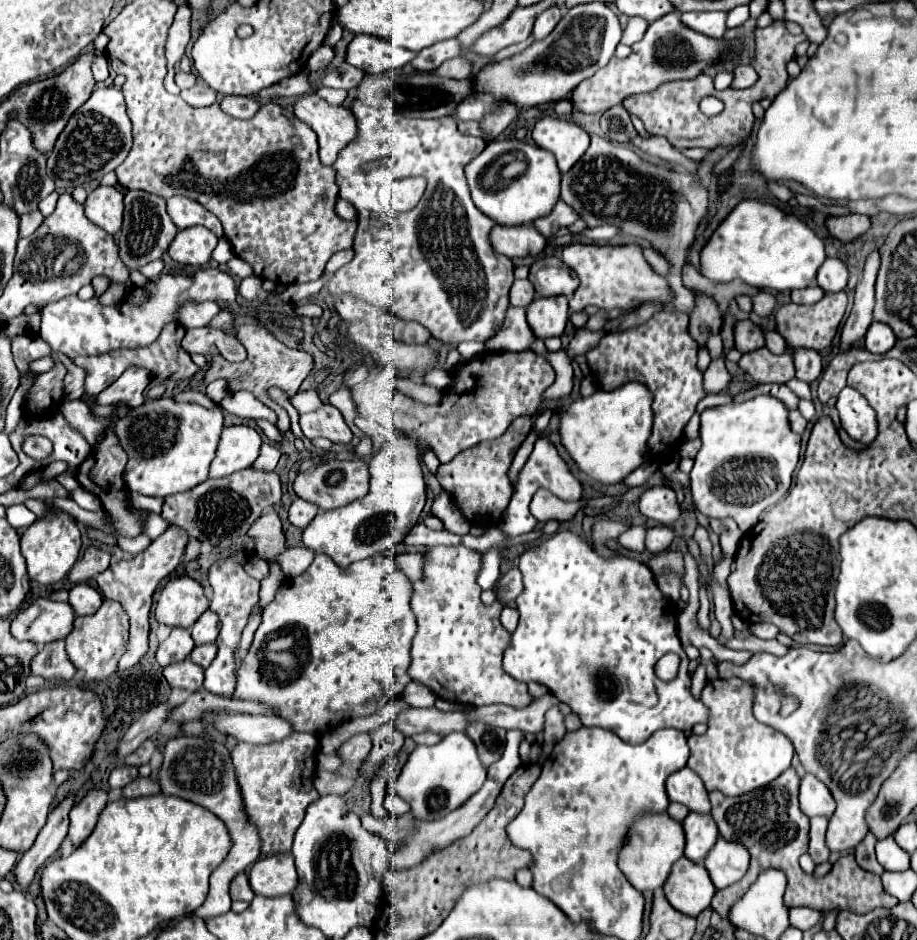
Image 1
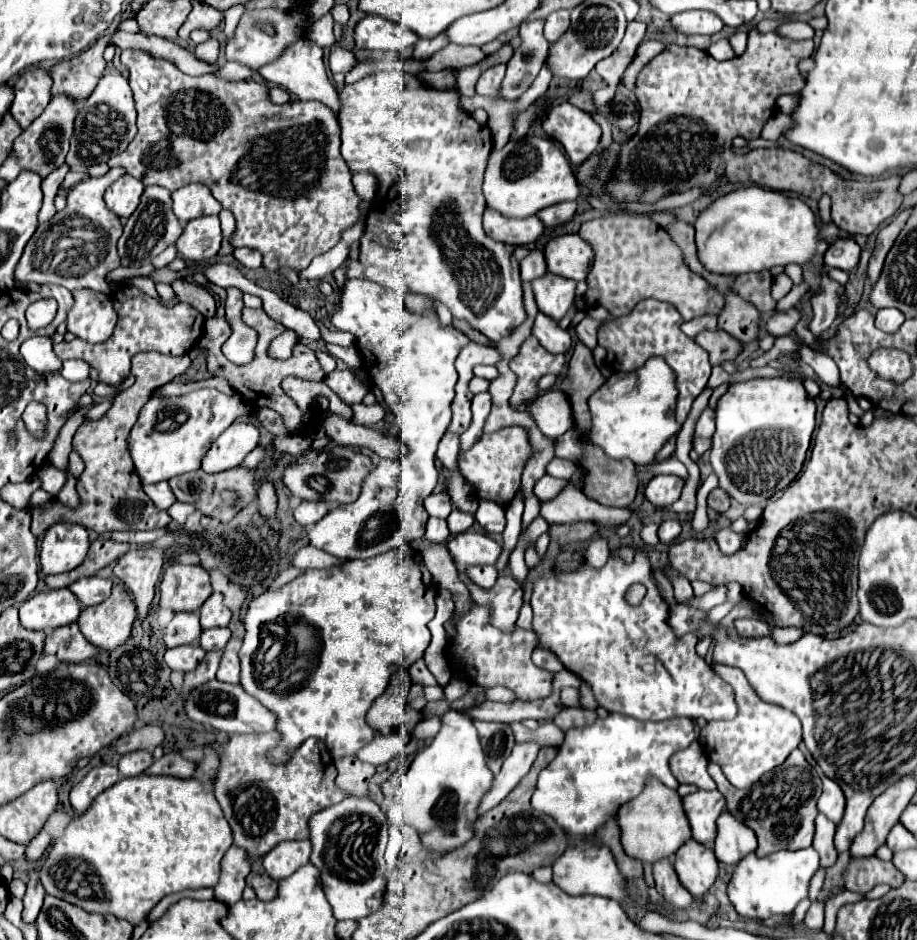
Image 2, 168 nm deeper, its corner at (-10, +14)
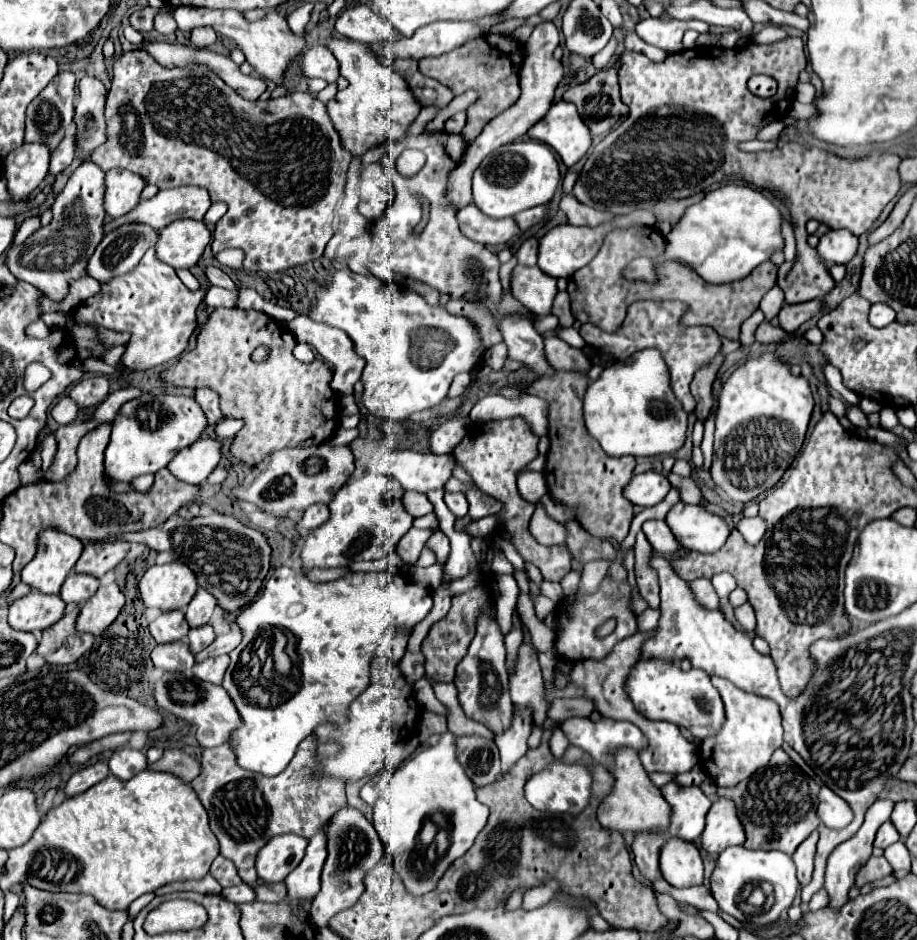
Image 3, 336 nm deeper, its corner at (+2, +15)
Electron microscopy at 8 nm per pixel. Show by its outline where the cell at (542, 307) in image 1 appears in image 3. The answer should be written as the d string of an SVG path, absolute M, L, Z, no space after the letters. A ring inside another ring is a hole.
M517 265L511 273L511 293L531 313L543 317L549 315L553 297L557 295L557 281L555 277L547 277L537 265Z

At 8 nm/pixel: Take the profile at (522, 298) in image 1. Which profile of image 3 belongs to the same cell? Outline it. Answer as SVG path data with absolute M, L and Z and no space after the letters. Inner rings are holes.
M529 237L517 251L517 261L521 265L537 265L537 247L539 247L539 241L535 237Z

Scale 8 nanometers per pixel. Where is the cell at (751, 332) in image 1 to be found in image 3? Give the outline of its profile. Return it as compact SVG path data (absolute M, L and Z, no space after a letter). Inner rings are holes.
M815 299L815 301L809 301L809 303L797 303L797 305L783 305L783 309L779 311L779 317L777 317L779 327L793 333L805 321L819 315L821 311L823 311L823 301L821 299Z

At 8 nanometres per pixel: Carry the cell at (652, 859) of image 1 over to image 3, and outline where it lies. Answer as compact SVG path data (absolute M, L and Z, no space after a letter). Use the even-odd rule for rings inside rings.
M621 747L615 751L615 765L609 769L615 777L611 793L601 801L597 809L597 821L605 829L615 829L619 833L631 831L667 831L669 829L669 817L671 817L671 807L669 803L661 797L661 791L651 783L647 771L643 769L639 755L631 747Z

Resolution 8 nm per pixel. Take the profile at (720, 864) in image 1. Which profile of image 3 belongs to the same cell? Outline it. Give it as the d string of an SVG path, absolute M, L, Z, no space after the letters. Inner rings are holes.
M717 797L707 813L707 825L701 835L703 849L711 855L719 855L731 845L743 845L745 833L737 817L737 807L731 799Z

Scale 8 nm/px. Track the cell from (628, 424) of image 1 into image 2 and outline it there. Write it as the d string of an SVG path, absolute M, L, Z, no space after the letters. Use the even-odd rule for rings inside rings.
M651 358L645 366L629 374L613 374L595 394L589 396L589 440L603 448L603 452L613 460L629 458L637 466L651 464L663 442L681 430L673 414L675 402L677 388L673 372L665 362L661 362L661 358Z

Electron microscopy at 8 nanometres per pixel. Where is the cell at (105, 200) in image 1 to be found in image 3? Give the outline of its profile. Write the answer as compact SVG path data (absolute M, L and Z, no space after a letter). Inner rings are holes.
M111 169L107 171L105 187L105 211L115 219L135 209L135 205L141 199L141 191L147 187L147 181L137 173Z

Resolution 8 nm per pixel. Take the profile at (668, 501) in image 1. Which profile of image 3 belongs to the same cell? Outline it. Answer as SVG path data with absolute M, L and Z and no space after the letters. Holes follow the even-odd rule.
M647 471L641 475L635 475L623 489L623 495L639 507L653 507L665 499L671 485L665 475Z

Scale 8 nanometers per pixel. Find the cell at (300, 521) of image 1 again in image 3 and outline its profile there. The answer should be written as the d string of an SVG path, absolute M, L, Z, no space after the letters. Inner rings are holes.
M317 503L317 505L311 505L311 507L303 513L303 517L301 517L301 521L299 521L299 527L301 527L301 531L317 529L317 527L321 527L327 519L329 519L329 507L327 507L325 503Z

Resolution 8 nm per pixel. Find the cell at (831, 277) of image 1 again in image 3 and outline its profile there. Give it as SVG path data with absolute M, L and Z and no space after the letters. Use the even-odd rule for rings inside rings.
M831 229L819 239L817 251L827 265L833 265L833 263L849 263L857 253L857 247L859 247L857 235L853 235L847 229Z

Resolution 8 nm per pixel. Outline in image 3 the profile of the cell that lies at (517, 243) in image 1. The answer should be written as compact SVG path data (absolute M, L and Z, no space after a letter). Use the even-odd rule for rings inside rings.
M473 203L457 213L457 221L461 233L481 245L505 245L507 241L519 235L517 223L511 217L491 219L483 215Z

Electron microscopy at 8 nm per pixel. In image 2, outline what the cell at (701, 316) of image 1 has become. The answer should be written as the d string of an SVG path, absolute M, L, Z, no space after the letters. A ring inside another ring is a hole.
M723 328L703 330L695 336L695 342L709 352L709 362L715 366L721 366L725 360L735 360L741 350L741 342Z

